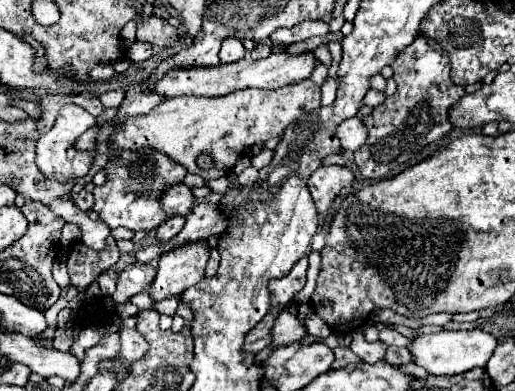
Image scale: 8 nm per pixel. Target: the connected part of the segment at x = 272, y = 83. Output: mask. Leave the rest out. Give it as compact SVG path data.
M302 52L298 56L290 54L270 54L264 60L252 60L242 58L232 64L220 64L216 68L178 68L168 72L162 80L154 84L154 90L164 96L182 96L182 94L200 94L200 96L224 96L228 92L250 88L250 86L262 86L262 88L282 88L288 84L302 82L312 76L312 72L318 66L318 58L314 52Z

